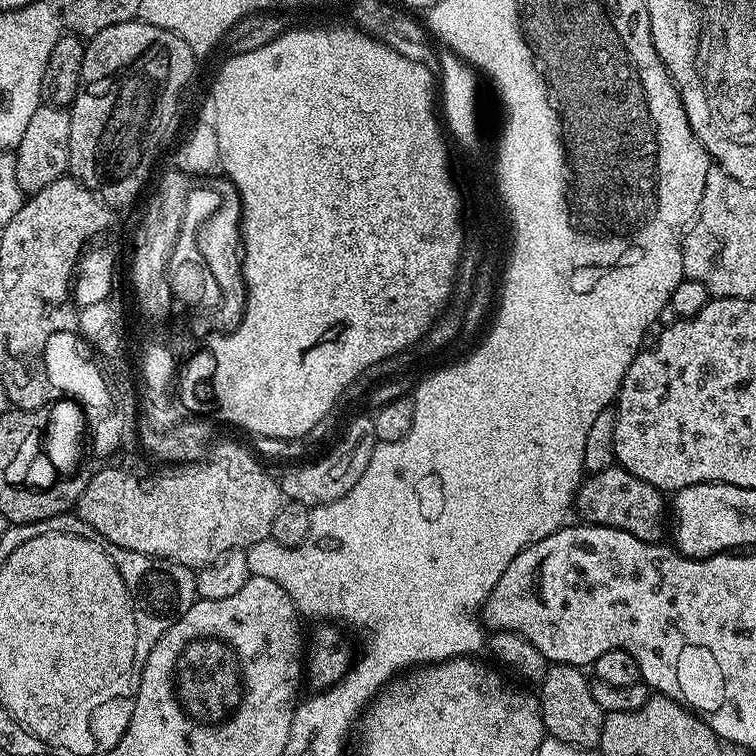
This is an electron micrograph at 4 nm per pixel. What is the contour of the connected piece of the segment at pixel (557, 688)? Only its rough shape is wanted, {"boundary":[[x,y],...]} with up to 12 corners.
{"boundary":[[552,664],[539,681],[544,730],[595,749],[606,713],[575,664]]}

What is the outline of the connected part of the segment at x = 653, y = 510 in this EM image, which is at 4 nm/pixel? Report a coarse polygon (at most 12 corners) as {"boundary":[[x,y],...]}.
{"boundary":[[612,465],[576,489],[590,524],[657,543],[665,495]]}

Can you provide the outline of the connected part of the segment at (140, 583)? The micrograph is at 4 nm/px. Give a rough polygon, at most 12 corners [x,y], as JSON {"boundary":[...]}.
{"boundary":[[113,544],[143,666],[196,603],[196,572]]}

